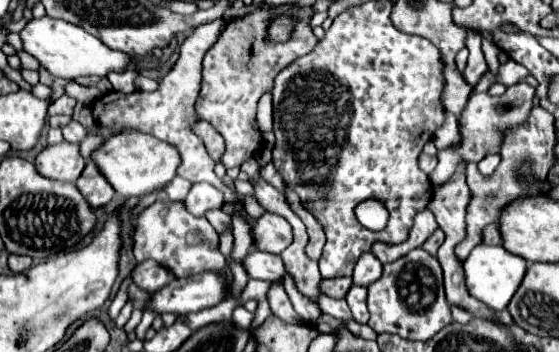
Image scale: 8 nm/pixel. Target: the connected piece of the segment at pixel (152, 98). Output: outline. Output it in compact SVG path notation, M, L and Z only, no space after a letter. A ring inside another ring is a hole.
M216 19L208 25L200 25L194 29L192 35L188 35L184 39L184 43L180 45L180 57L174 63L174 67L160 79L158 89L152 93L144 93L144 91L134 91L134 93L118 93L118 91L110 91L106 95L102 95L100 99L96 99L90 107L92 107L92 115L98 121L98 125L112 129L116 133L120 131L142 131L142 133L150 133L162 141L168 141L172 145L176 145L182 161L184 161L184 169L178 169L178 175L188 179L188 181L208 181L214 187L218 187L220 191L224 191L226 197L226 205L222 207L226 213L234 215L234 213L246 213L242 203L238 201L236 193L230 191L216 175L214 175L214 161L210 159L210 155L204 149L202 139L192 131L194 125L200 121L196 115L196 99L200 93L200 79L202 79L202 57L204 53L210 49L210 45L214 45L214 41L220 37L220 29L224 27L224 19Z

